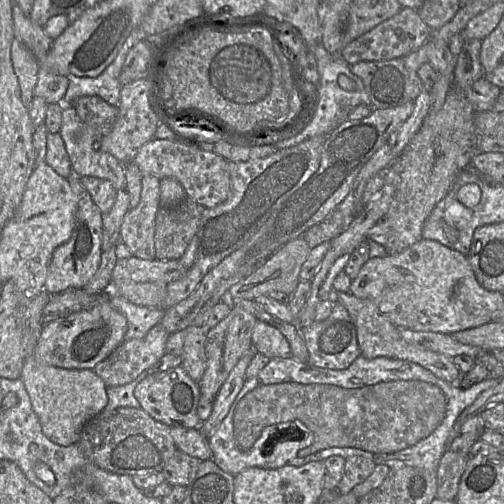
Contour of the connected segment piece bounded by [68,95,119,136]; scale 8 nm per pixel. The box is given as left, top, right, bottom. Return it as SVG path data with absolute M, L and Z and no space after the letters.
M95 95L82 96L68 104L72 104L81 121L99 136L105 136L112 130L119 115L117 106Z

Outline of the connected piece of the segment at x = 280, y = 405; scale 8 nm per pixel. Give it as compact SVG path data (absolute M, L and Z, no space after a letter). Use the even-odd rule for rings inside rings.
M361 354L350 364L346 369L325 369L317 366L313 366L308 362L301 362L291 357L274 357L270 358L268 364L252 378L247 378L245 383L232 403L228 414L223 419L221 424L211 434L209 439L209 446L212 451L212 459L214 462L225 472L236 476L246 468L260 467L264 469L280 468L286 465L302 466L310 461L324 461L330 456L339 455L344 459L358 455L363 456L374 461L377 464L383 464L392 468L401 468L404 466L411 466L416 468L422 468L427 470L437 470L440 460L450 445L450 434L454 428L454 425L464 409L470 406L476 398L485 390L496 386L501 379L489 379L472 385L468 389L461 388L457 383L449 383L438 377L432 372L425 369L421 365L402 359L388 358L384 356L368 359ZM297 425L302 427L309 433L309 441L297 444L297 430L292 432L290 439L278 439L280 432L284 432L290 429L290 426ZM261 433L268 433L271 435L271 442L264 442L263 435Z

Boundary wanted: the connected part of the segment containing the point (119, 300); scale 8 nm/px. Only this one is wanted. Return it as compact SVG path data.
M119 295L111 296L110 302L127 319L124 340L143 338L165 315L165 310L161 308L138 306Z

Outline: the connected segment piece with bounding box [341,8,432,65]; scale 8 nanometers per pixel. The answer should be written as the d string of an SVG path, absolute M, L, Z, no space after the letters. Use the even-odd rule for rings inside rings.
M402 8L399 13L383 21L376 27L356 38L341 50L341 56L353 65L360 61L383 61L400 58L417 51L431 38L431 29L421 19L418 10Z

